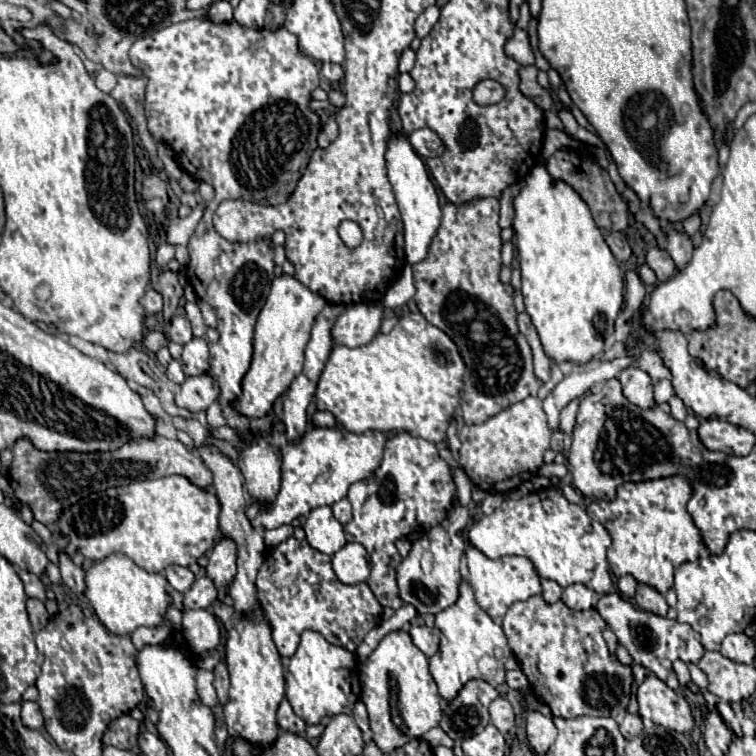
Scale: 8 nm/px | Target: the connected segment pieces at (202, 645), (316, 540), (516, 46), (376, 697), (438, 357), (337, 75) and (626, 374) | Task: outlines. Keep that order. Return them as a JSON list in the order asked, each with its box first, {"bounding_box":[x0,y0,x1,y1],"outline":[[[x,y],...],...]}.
[{"bounding_box":[182,609,220,655],"outline":[[[186,609],[182,633],[184,633],[184,639],[194,655],[200,655],[202,651],[214,649],[220,643],[218,621],[206,609],[198,609],[198,611]]]},{"bounding_box":[302,507,346,555],"outline":[[[316,507],[308,515],[302,529],[306,531],[308,545],[320,553],[334,555],[338,549],[342,549],[346,545],[342,525],[332,515],[330,507]]]},{"bounding_box":[506,3,534,65],"outline":[[[528,3],[520,7],[520,21],[514,27],[514,37],[506,43],[506,55],[516,59],[520,65],[534,65],[534,51],[530,45],[530,35],[528,35],[528,23],[530,23],[530,11]]]},{"bounding_box":[358,631,440,753],"outline":[[[394,631],[386,635],[370,653],[370,657],[360,663],[358,671],[362,701],[368,709],[370,729],[374,733],[372,739],[384,753],[392,753],[412,739],[422,737],[428,729],[440,725],[440,695],[428,671],[428,657],[414,647],[406,631]]]},{"bounding_box":[314,313,466,443],"outline":[[[408,313],[400,317],[390,333],[378,333],[362,347],[350,349],[346,345],[334,345],[320,375],[314,403],[318,411],[330,411],[336,421],[352,433],[362,433],[368,429],[378,429],[384,433],[408,431],[414,437],[440,443],[446,439],[446,427],[460,401],[464,369],[466,367],[452,339],[444,331],[438,331],[438,327],[430,325],[422,313]]]},{"bounding_box":[320,63,344,83],"outline":[[[322,63],[322,67],[320,67],[320,75],[322,75],[326,81],[330,81],[330,83],[339,83],[344,77],[344,71],[338,64]]]},{"bounding_box":[620,365,656,409],"outline":[[[634,365],[626,367],[620,373],[620,383],[630,403],[638,405],[640,409],[652,409],[656,405],[654,391],[652,391],[652,379],[640,367],[634,367]]]}]

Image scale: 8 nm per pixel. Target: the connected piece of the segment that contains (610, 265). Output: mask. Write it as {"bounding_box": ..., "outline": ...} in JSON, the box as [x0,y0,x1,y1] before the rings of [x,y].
{"bounding_box":[513,163,624,365],"outline":[[[542,163],[536,164],[536,167],[530,171],[530,175],[526,177],[526,187],[520,191],[520,195],[513,201],[514,211],[516,211],[516,217],[514,217],[514,231],[516,231],[516,249],[518,249],[518,261],[520,261],[520,269],[522,269],[522,295],[524,295],[524,305],[526,305],[526,313],[530,315],[532,319],[532,325],[536,327],[538,335],[540,335],[540,341],[542,341],[542,347],[544,347],[544,353],[554,361],[554,363],[564,363],[564,361],[572,361],[576,365],[584,365],[584,363],[590,363],[596,355],[600,355],[604,351],[604,337],[606,335],[612,335],[614,333],[614,321],[616,321],[616,315],[620,311],[620,307],[623,307],[624,302],[624,275],[618,265],[618,261],[614,259],[610,247],[606,245],[604,237],[602,237],[602,231],[596,227],[592,215],[590,215],[590,209],[588,205],[580,199],[580,195],[566,183],[552,183],[546,166]]]}

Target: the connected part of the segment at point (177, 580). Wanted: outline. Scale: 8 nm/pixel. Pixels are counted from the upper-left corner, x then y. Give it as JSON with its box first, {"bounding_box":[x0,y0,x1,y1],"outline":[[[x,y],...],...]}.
{"bounding_box":[164,565,194,593],"outline":[[[170,565],[170,567],[164,569],[164,575],[166,575],[168,583],[170,583],[176,591],[180,591],[180,593],[188,591],[188,589],[192,587],[192,583],[194,583],[194,575],[192,575],[192,571],[190,571],[188,567]]]}

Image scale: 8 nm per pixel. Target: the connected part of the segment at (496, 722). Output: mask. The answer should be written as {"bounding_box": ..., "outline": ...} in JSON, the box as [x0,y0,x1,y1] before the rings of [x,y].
{"bounding_box":[490,697,514,735],"outline":[[[498,697],[498,699],[492,701],[492,705],[490,705],[490,723],[504,735],[514,727],[514,711],[512,711],[512,705],[506,699]]]}

